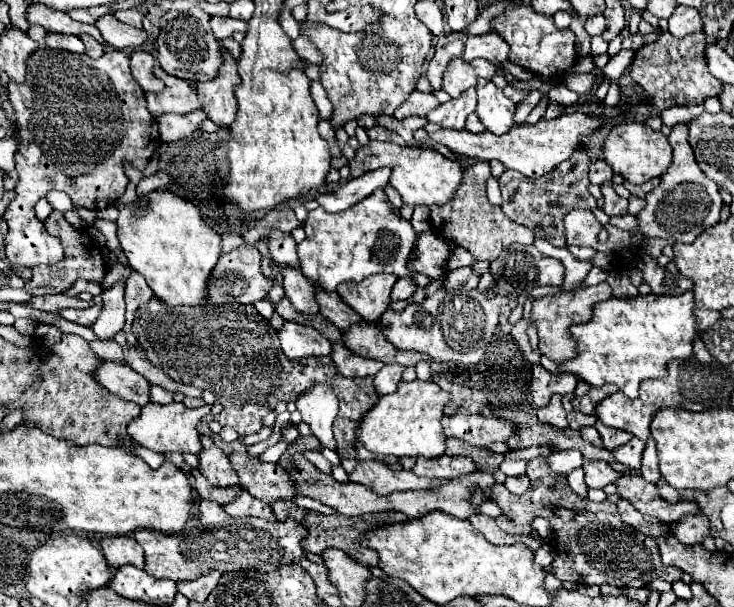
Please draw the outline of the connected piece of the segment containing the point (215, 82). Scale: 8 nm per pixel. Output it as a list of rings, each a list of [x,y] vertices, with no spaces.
[[[222,47],[222,69],[218,71],[218,77],[210,81],[196,81],[196,93],[204,103],[204,111],[208,119],[212,119],[218,125],[230,125],[236,117],[236,97],[234,97],[234,85],[240,83],[240,75],[236,69],[236,59],[228,49]]]

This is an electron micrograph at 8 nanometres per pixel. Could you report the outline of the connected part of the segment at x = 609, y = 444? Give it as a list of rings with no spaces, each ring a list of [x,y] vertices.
[[[596,421],[596,425],[594,425],[594,427],[598,429],[598,433],[600,433],[600,437],[602,437],[604,447],[606,447],[606,449],[610,449],[610,451],[618,449],[620,445],[624,445],[626,441],[630,441],[630,439],[634,437],[632,433],[626,433],[626,431],[622,431],[622,429],[614,429],[614,427],[602,425],[602,421]]]

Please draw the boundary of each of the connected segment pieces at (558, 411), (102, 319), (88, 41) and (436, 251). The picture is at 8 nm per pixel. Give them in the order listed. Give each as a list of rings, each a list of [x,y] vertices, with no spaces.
[[[554,395],[548,403],[548,407],[542,407],[538,409],[538,419],[542,423],[550,423],[552,427],[564,431],[568,429],[568,421],[566,421],[566,411],[562,407],[562,397],[560,395]]]
[[[116,281],[112,287],[108,287],[102,293],[104,309],[96,319],[96,323],[92,325],[92,331],[102,341],[112,339],[124,327],[124,291],[126,291],[126,283]]]
[[[84,35],[82,41],[84,41],[84,45],[86,45],[86,53],[88,53],[90,57],[102,57],[102,55],[104,55],[104,45],[100,45],[94,37]]]
[[[424,231],[418,235],[418,257],[412,263],[412,269],[418,273],[424,273],[430,279],[440,279],[444,275],[444,263],[448,261],[452,249],[450,245],[434,235],[432,231]]]

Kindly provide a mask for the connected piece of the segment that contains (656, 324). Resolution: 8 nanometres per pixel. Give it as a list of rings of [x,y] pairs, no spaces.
[[[692,291],[682,295],[650,293],[634,301],[612,297],[594,307],[594,317],[588,323],[574,325],[570,331],[578,339],[578,355],[572,361],[560,363],[560,369],[578,375],[592,387],[612,383],[630,399],[636,399],[644,379],[666,377],[668,361],[694,357],[692,343],[698,339],[694,295]]]

